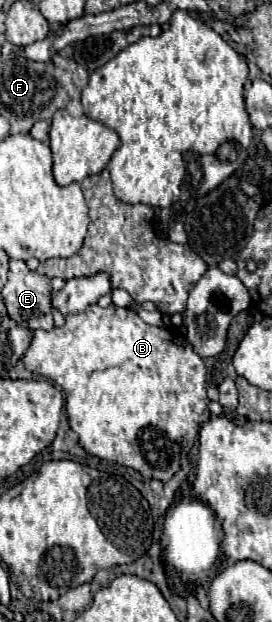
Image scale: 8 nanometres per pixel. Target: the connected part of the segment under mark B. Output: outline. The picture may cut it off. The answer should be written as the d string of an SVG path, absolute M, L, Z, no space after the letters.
M91 304L81 314L67 314L63 326L35 332L23 356L23 364L29 372L53 380L65 392L69 426L77 432L79 444L89 454L129 466L145 478L171 480L179 470L181 456L193 448L201 424L211 416L205 404L203 358L195 354L187 340L177 338L171 330L149 326L129 308L115 304L107 308Z

